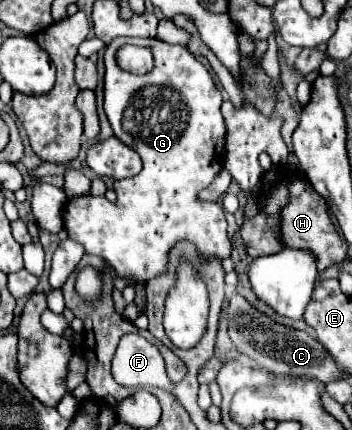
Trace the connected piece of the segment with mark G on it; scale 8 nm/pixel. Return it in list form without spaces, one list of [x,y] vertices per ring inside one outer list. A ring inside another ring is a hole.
[[[117,37],[113,39],[107,47],[105,47],[105,103],[103,103],[103,109],[105,109],[105,115],[113,127],[113,133],[117,139],[121,139],[123,143],[131,143],[131,147],[139,153],[141,161],[143,161],[143,169],[139,175],[131,177],[131,179],[123,179],[123,181],[115,181],[115,191],[117,191],[117,203],[109,203],[105,197],[93,197],[93,195],[85,195],[85,197],[75,197],[75,199],[69,199],[67,205],[65,205],[65,211],[63,211],[63,221],[65,221],[65,227],[69,231],[69,239],[75,239],[79,241],[83,247],[85,247],[85,253],[89,255],[99,255],[99,257],[105,257],[117,271],[119,277],[125,277],[129,281],[129,285],[139,285],[139,283],[147,283],[151,277],[159,275],[161,271],[165,271],[165,265],[167,265],[167,253],[169,249],[175,245],[175,241],[179,239],[189,239],[193,241],[199,251],[205,255],[205,257],[229,257],[231,255],[231,241],[229,241],[229,235],[227,235],[227,221],[225,221],[225,213],[223,209],[217,205],[217,203],[205,203],[205,201],[199,201],[197,199],[197,193],[201,189],[205,189],[207,185],[211,185],[211,181],[215,179],[215,175],[223,169],[223,163],[225,163],[225,121],[223,121],[223,115],[221,115],[221,91],[215,87],[209,71],[205,69],[205,65],[187,51],[187,47],[183,45],[169,45],[169,43],[163,43],[159,39],[129,39],[129,37]],[[123,45],[141,45],[141,47],[151,47],[153,49],[153,55],[155,55],[155,67],[149,75],[131,75],[127,71],[121,71],[117,61],[115,61],[115,51]]]

